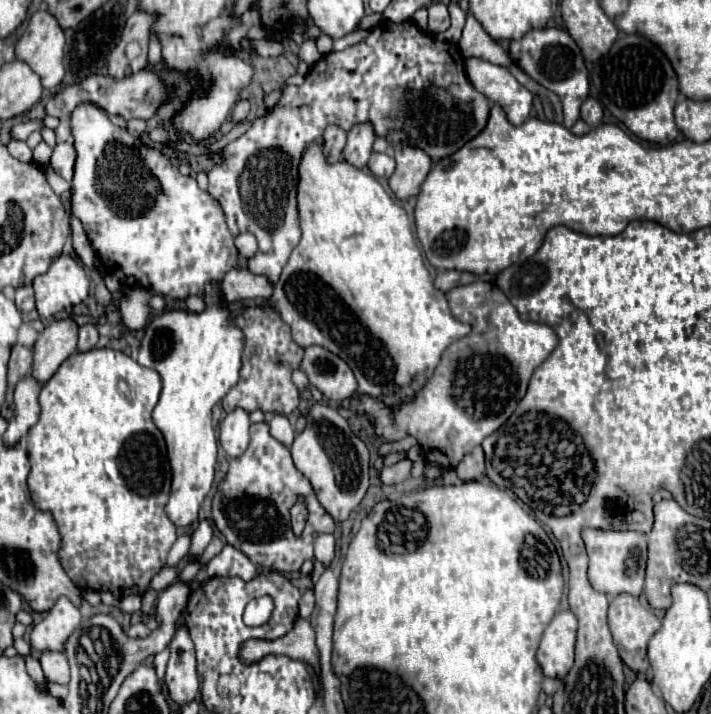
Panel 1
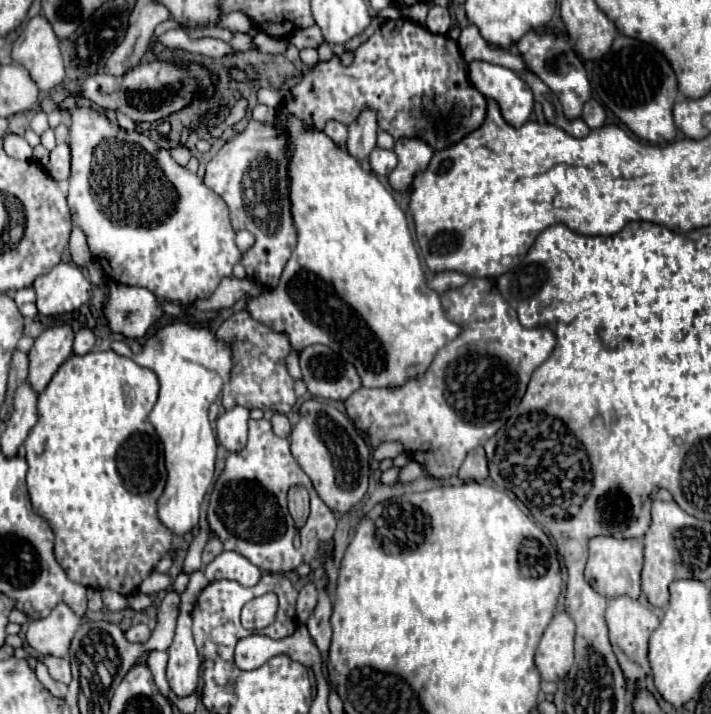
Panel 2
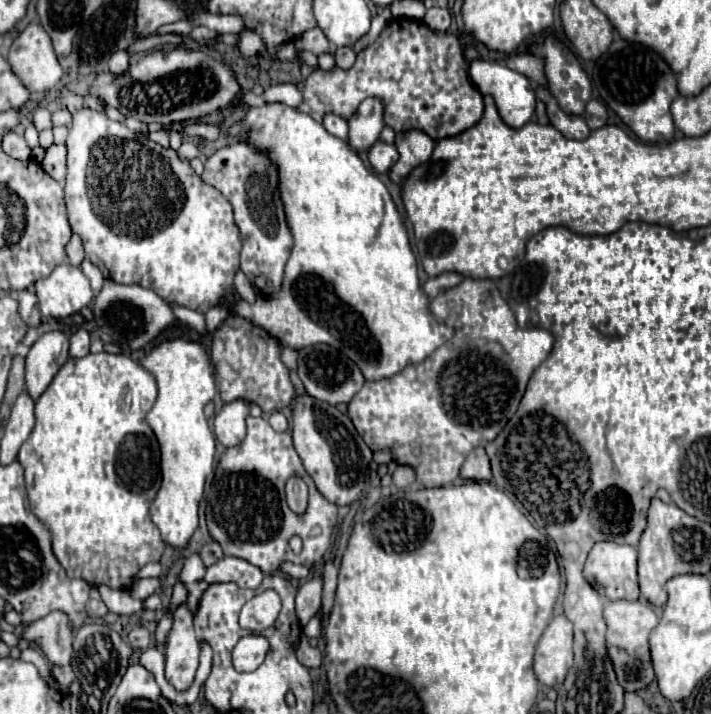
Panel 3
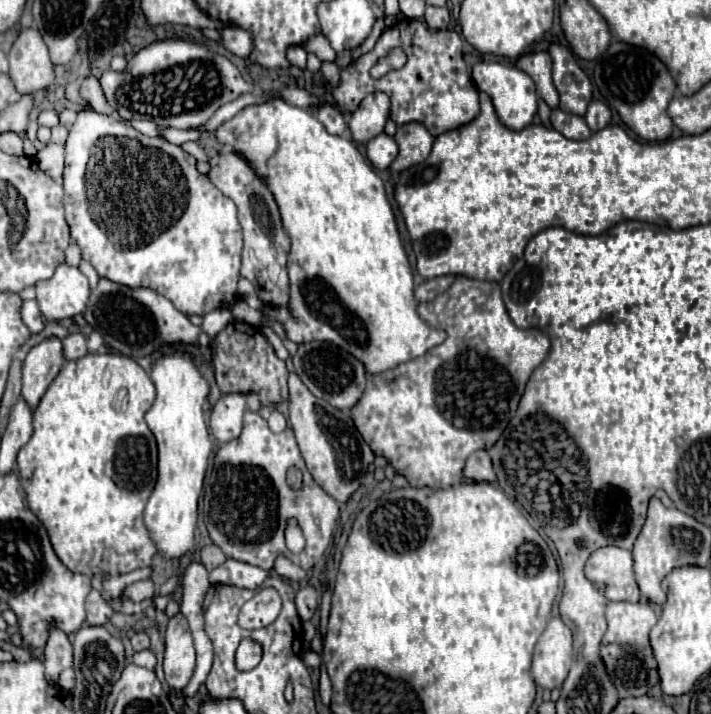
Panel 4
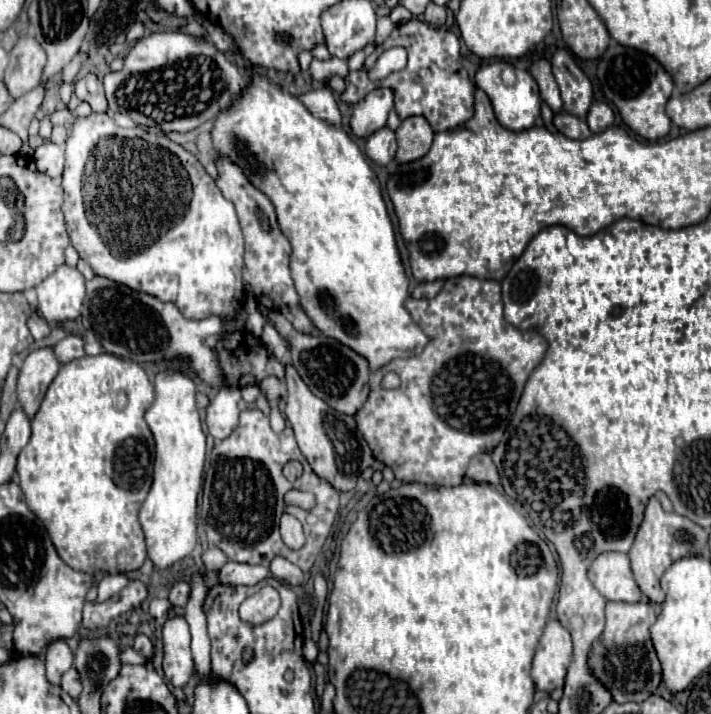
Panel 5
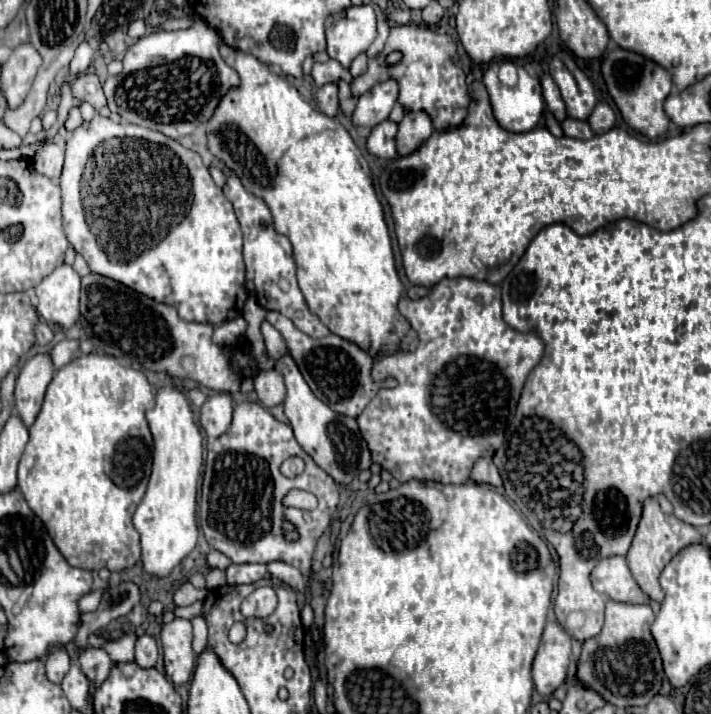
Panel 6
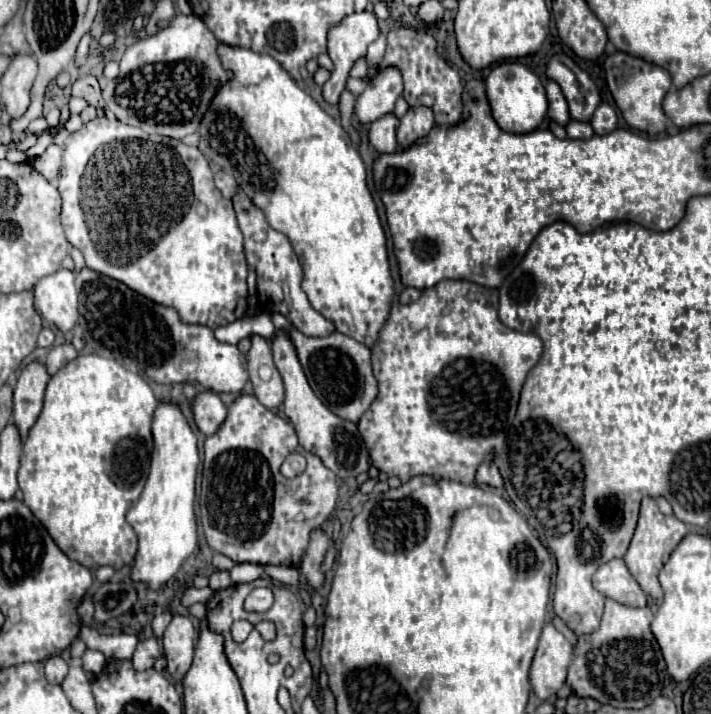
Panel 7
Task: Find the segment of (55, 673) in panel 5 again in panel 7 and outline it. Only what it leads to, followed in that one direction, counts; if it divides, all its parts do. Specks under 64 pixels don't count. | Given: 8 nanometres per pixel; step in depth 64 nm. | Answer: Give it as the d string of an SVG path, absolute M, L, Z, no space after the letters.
M52 656L52 658L48 658L48 660L44 662L44 666L46 666L46 680L48 680L50 684L62 684L62 680L64 680L66 674L68 674L68 664L66 664L66 660L64 660L62 656Z

